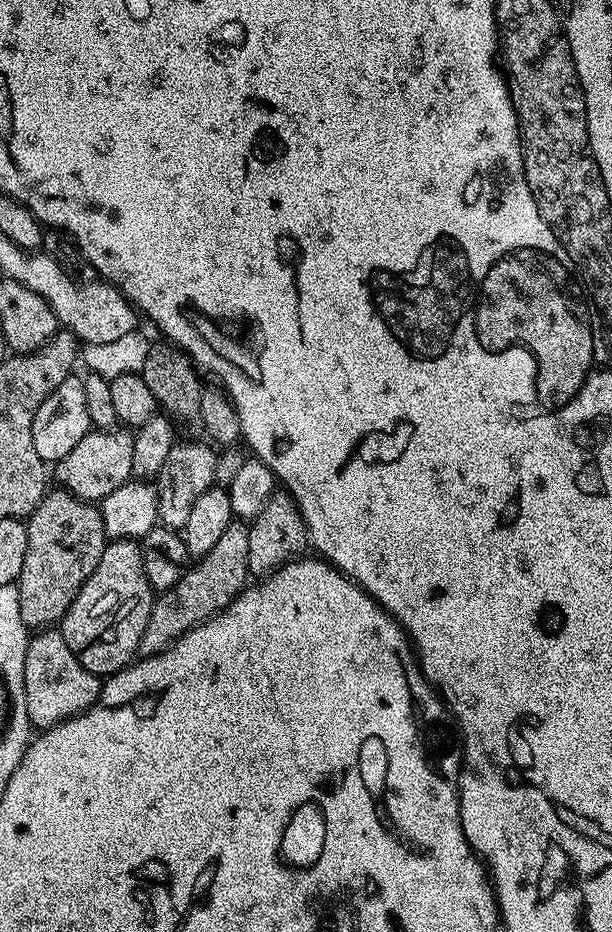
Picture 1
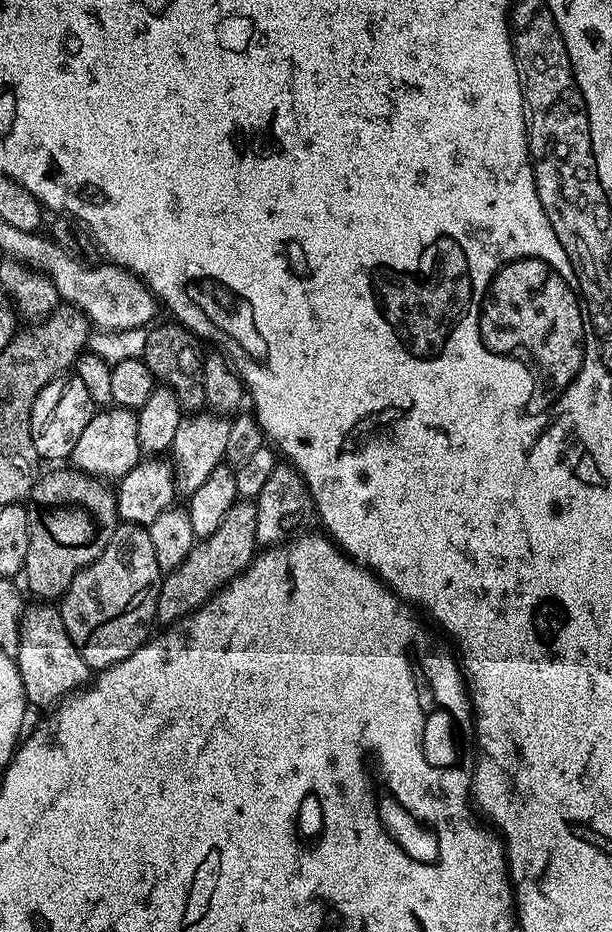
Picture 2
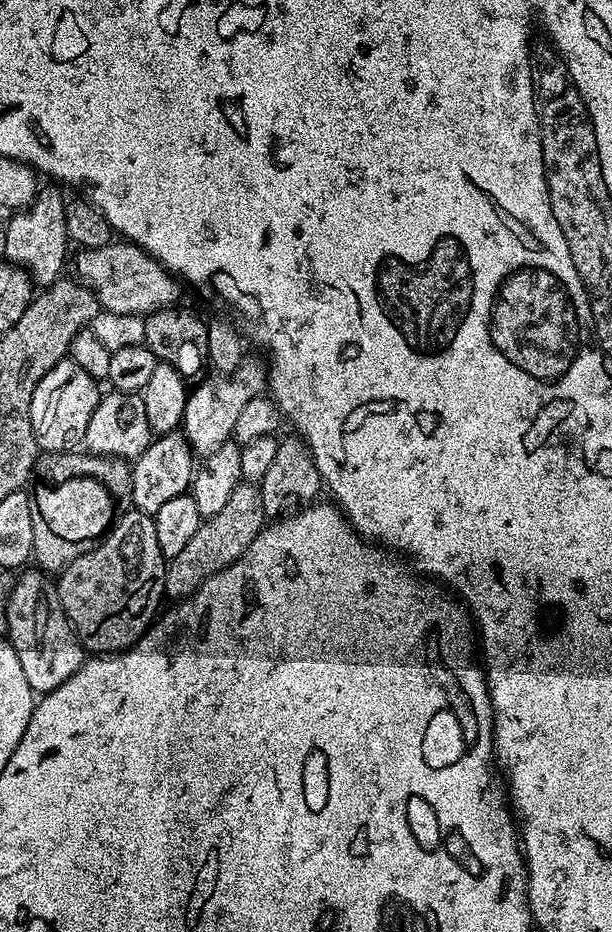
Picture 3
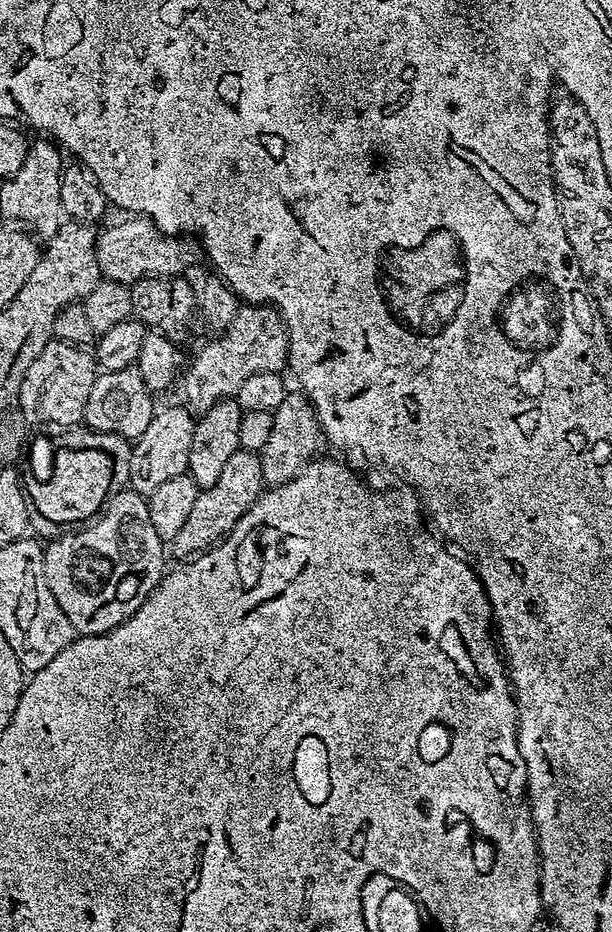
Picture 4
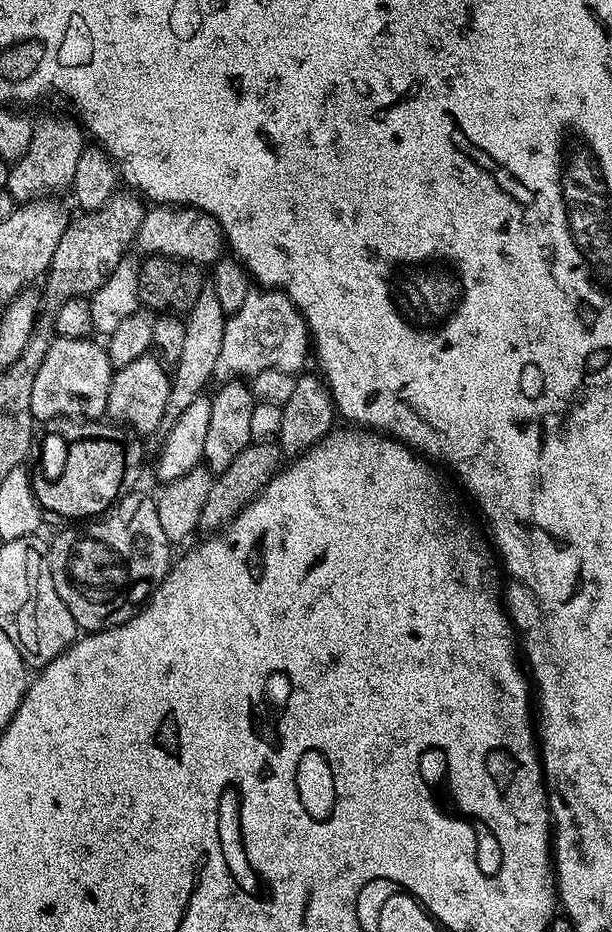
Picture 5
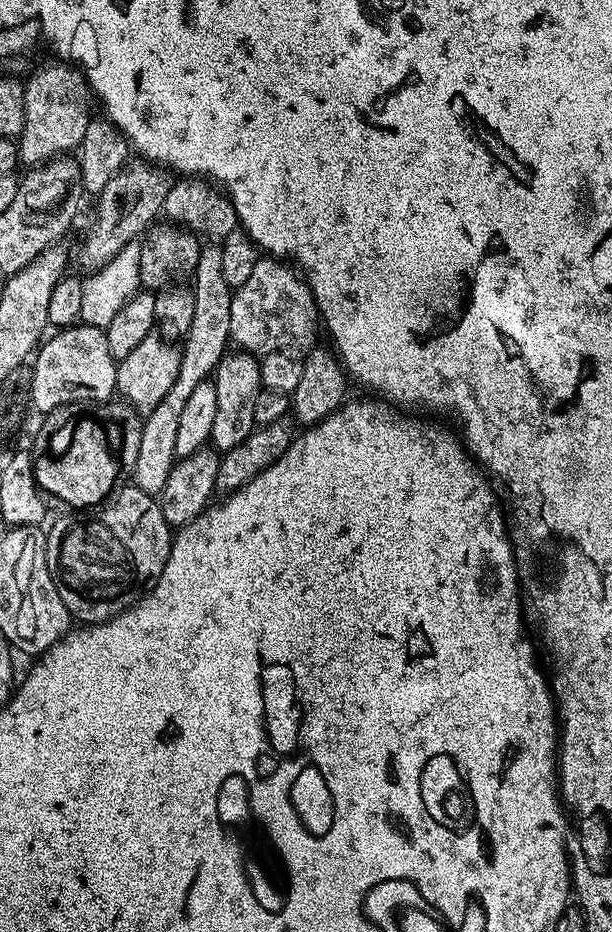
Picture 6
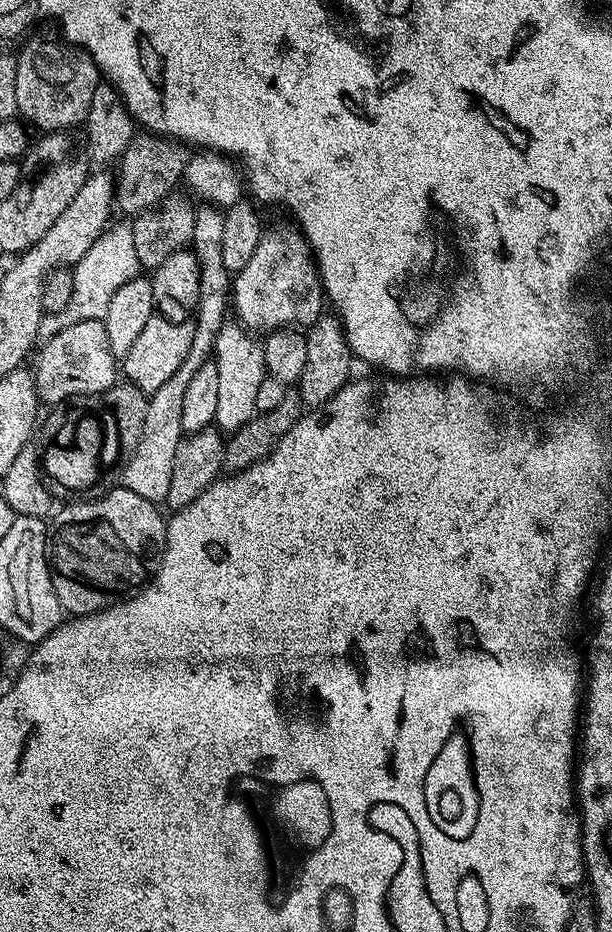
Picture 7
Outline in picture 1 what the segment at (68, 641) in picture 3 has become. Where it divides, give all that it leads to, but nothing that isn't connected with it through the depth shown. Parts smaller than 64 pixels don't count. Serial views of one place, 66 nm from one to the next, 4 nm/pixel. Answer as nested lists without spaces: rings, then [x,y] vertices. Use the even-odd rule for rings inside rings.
[[[40,630],[29,639],[24,697],[33,729],[53,728],[72,716],[80,715],[99,701],[101,687],[101,677],[90,674],[90,670],[86,670],[82,662],[74,658],[59,630]]]

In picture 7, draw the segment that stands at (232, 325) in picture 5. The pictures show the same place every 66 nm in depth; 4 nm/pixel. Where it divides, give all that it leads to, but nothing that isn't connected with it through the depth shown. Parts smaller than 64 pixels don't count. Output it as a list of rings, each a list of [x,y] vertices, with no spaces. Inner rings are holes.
[[[292,228],[265,231],[250,262],[235,273],[231,281],[230,304],[235,319],[249,330],[287,329],[308,311],[312,314],[325,311],[326,297],[324,286],[320,283],[320,272],[316,268],[316,258],[303,232]]]

